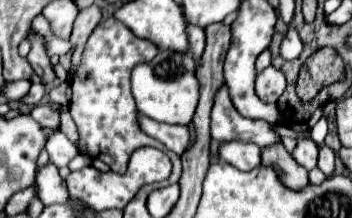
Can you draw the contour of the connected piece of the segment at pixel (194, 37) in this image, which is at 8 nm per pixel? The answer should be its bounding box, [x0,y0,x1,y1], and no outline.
[186,24,206,68]

